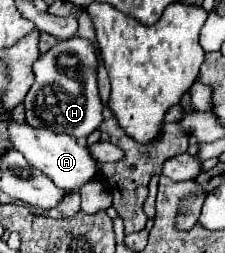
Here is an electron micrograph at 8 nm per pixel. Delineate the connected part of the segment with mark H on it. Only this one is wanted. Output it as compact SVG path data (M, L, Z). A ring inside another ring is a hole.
M79 36L59 42L55 48L45 52L33 64L35 82L25 98L27 122L31 126L45 126L49 130L57 130L59 134L69 134L73 138L87 138L103 122L103 104L97 92L97 66L97 48L91 40ZM63 54L77 58L77 68L59 66L59 56ZM69 70L73 70L73 76L67 76Z

